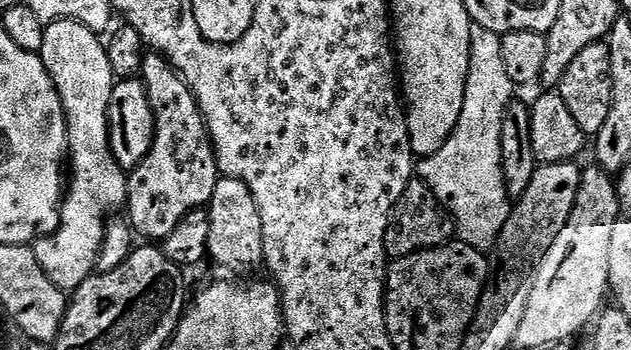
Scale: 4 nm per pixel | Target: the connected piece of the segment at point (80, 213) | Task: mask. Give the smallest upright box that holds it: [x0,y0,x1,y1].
[32,19,128,292]

